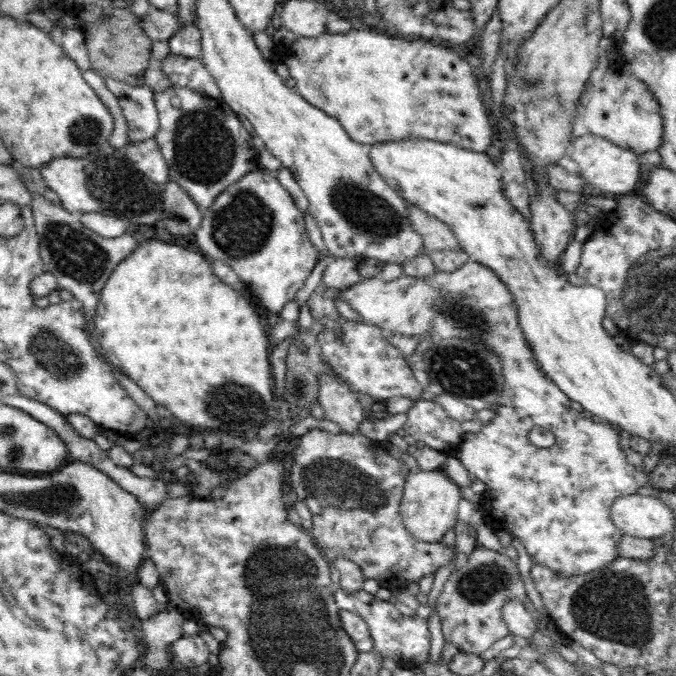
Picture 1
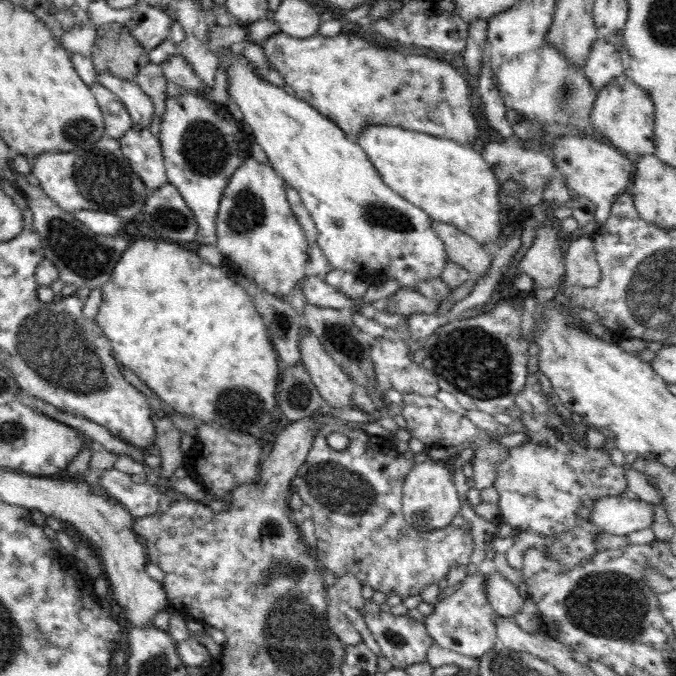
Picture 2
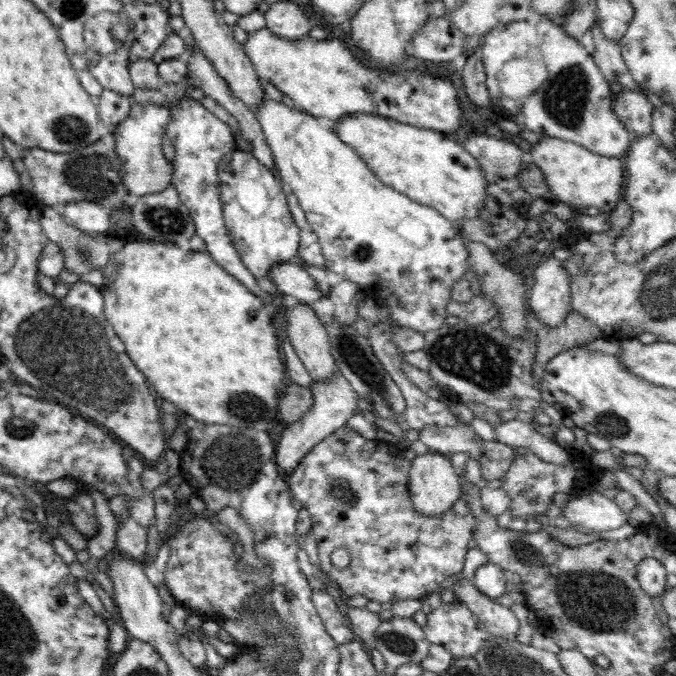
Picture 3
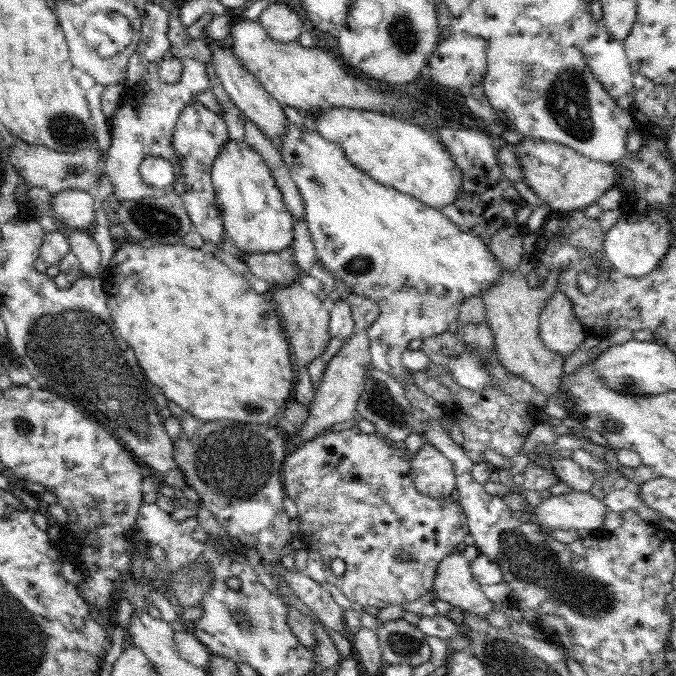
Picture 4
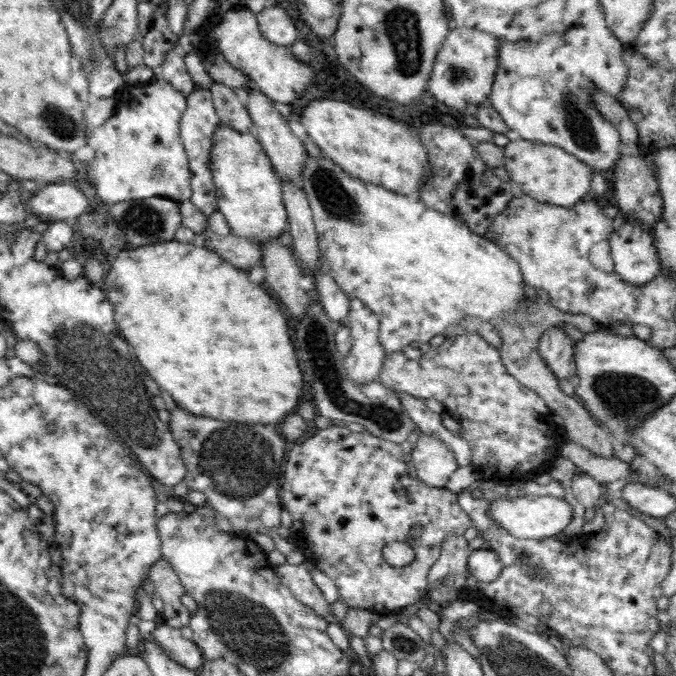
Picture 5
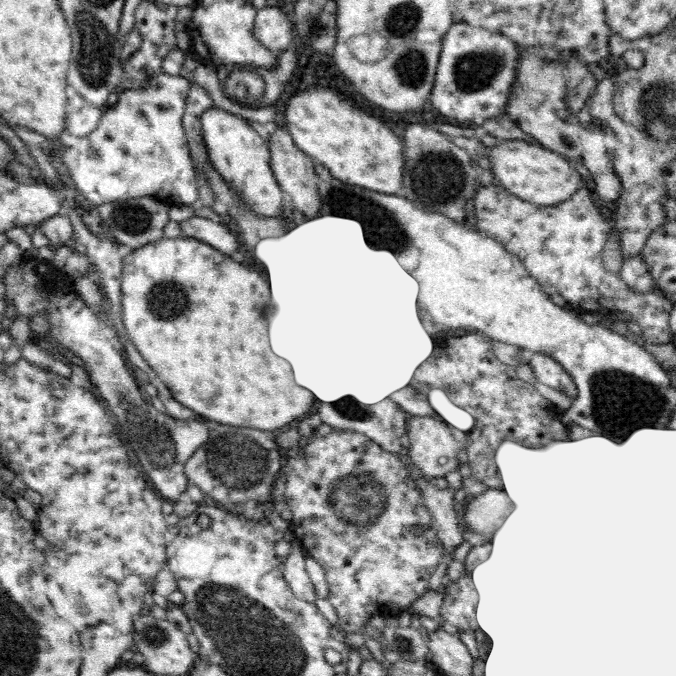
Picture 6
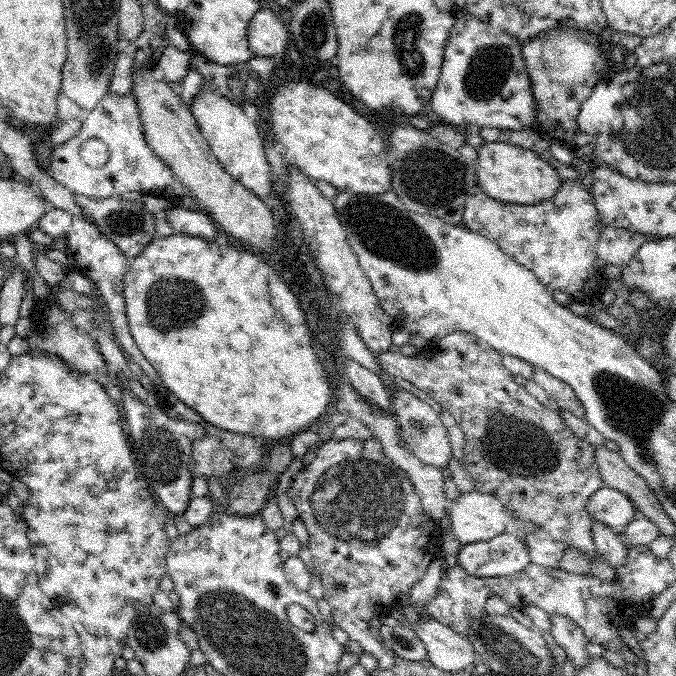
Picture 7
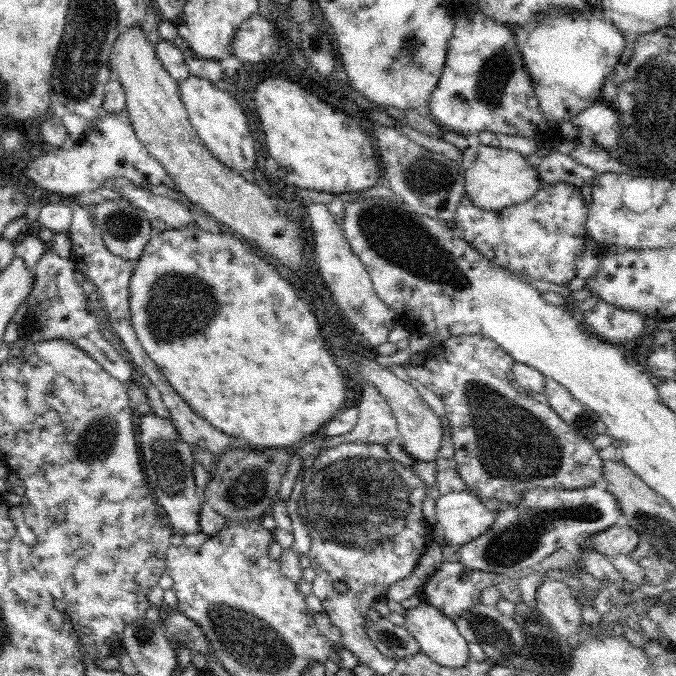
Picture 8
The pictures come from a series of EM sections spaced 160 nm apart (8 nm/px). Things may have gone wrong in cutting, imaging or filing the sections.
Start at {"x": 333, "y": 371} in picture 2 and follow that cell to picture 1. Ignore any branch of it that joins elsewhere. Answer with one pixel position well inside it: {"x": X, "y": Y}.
{"x": 340, "y": 405}

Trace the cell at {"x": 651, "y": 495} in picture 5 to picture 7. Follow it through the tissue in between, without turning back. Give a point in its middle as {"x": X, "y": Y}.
{"x": 611, "y": 508}

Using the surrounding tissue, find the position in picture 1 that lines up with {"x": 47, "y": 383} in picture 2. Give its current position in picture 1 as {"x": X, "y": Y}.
{"x": 47, "y": 383}

